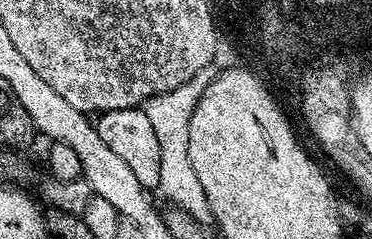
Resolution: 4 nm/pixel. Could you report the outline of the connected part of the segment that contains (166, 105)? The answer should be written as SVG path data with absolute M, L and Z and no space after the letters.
M201 73L186 81L186 85L178 85L178 89L170 93L150 97L142 105L142 110L150 117L150 125L154 125L154 133L162 149L159 194L164 194L175 210L190 213L190 217L201 221L207 220L210 212L206 189L202 189L202 181L198 181L198 173L194 173L194 165L190 165L190 121L202 93L208 88L209 80L207 74Z

